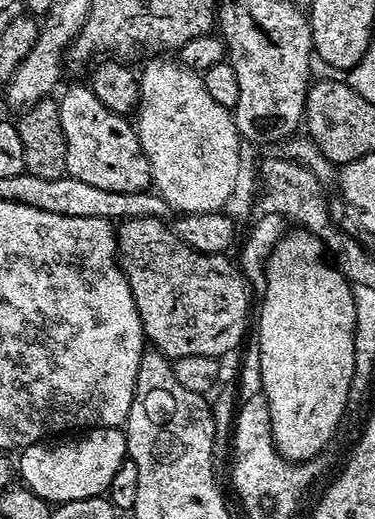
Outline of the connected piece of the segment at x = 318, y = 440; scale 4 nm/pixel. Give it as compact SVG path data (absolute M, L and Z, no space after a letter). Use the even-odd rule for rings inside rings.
M292 229L289 230L283 237L277 241L276 248L273 249L271 258L268 261L268 283L264 287L262 292L262 298L264 300L260 303L260 328L254 331L254 336L257 339L257 343L260 346L261 353L261 389L262 394L265 395L268 399L268 408L270 409L270 429L272 430L272 443L278 449L278 453L284 458L290 460L292 463L302 463L306 462L309 459L315 458L316 455L319 455L322 451L329 446L331 439L332 441L337 438L337 431L340 427L340 424L344 418L344 410L346 409L346 401L348 400L348 394L350 393L350 381L354 377L354 329L355 329L355 315L356 315L356 301L357 299L353 295L353 284L349 283L347 279L344 278L344 274L341 271L336 270L335 266L326 258L326 252L324 250L324 244L321 243L320 238L317 235L312 235L309 231L303 229Z

